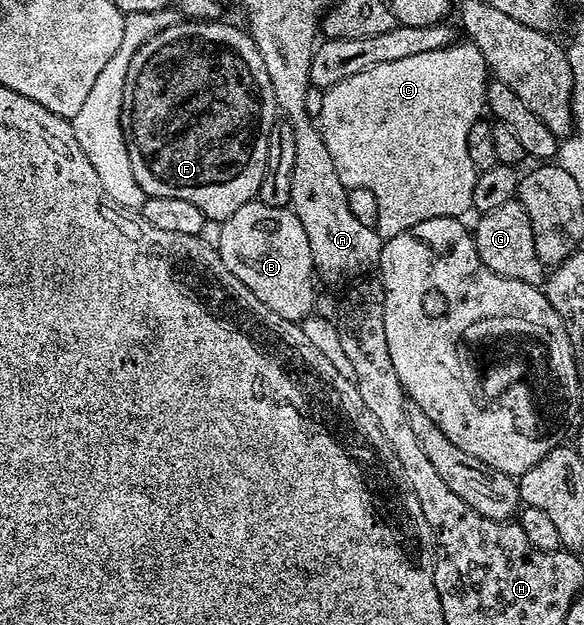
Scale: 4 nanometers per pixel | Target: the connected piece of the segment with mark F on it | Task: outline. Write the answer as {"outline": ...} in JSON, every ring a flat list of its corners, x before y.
{"outline":[[185,19,154,34,142,46,138,46,138,54,130,62,130,71,126,73,126,90,122,94,122,130,126,138,126,150,130,150,130,170,134,170,134,178,138,186,142,186,145,197,161,196,162,198,182,198,186,202,194,202,198,210,202,210,205,220,223,222,242,206,257,199,262,186,262,178,266,174,266,146,270,138,270,130,278,119,274,86,270,86,270,74,266,74,266,62,262,62,262,54,251,36,243,27,235,28,232,24,224,24,219,20]]}

